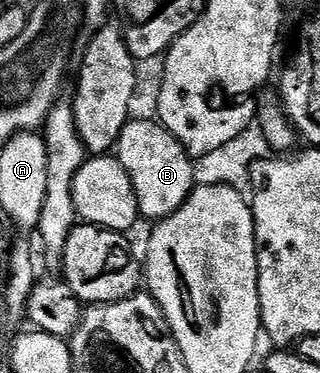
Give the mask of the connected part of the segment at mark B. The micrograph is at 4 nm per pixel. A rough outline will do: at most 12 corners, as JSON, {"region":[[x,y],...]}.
{"region":[[129,120],[115,156],[141,217],[179,211],[194,158],[160,120]]}

